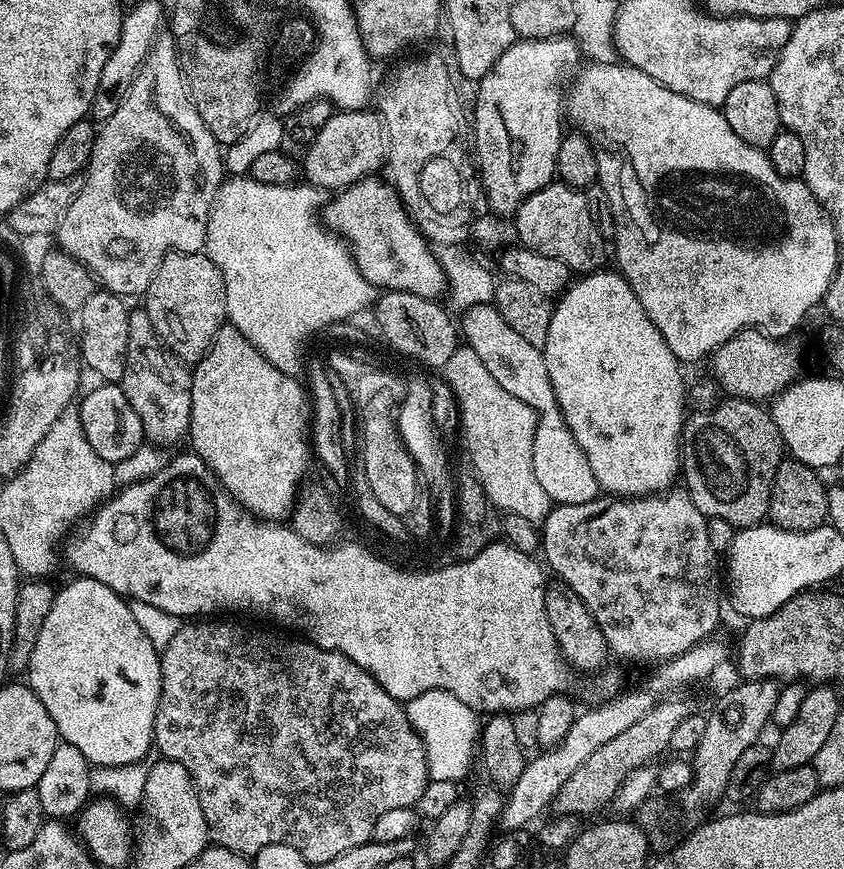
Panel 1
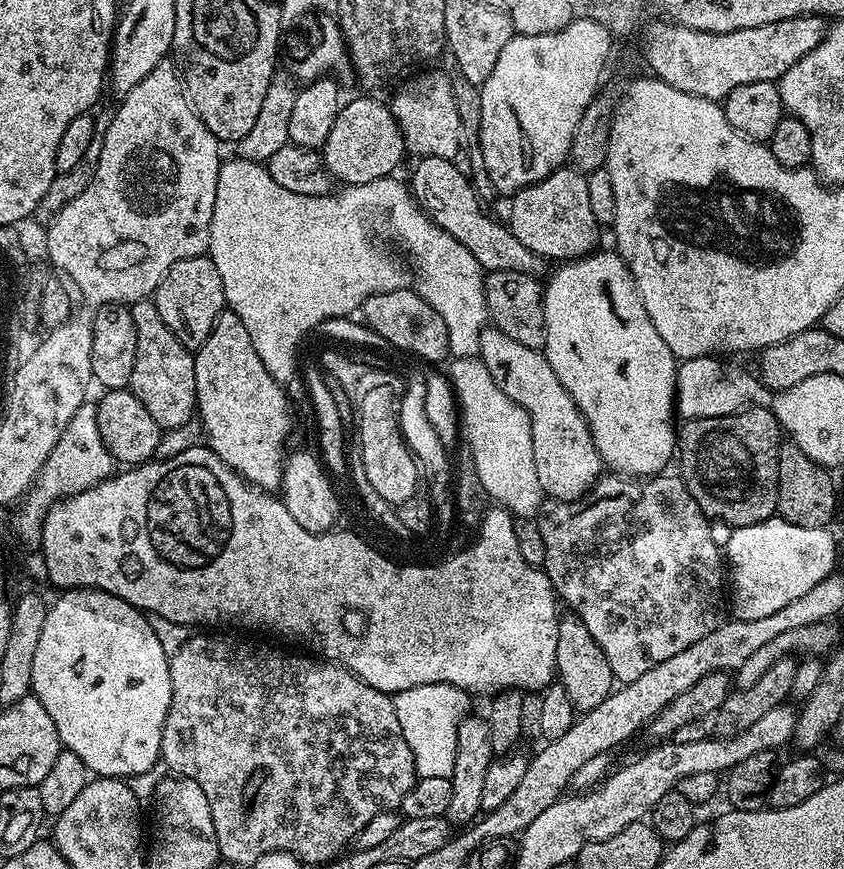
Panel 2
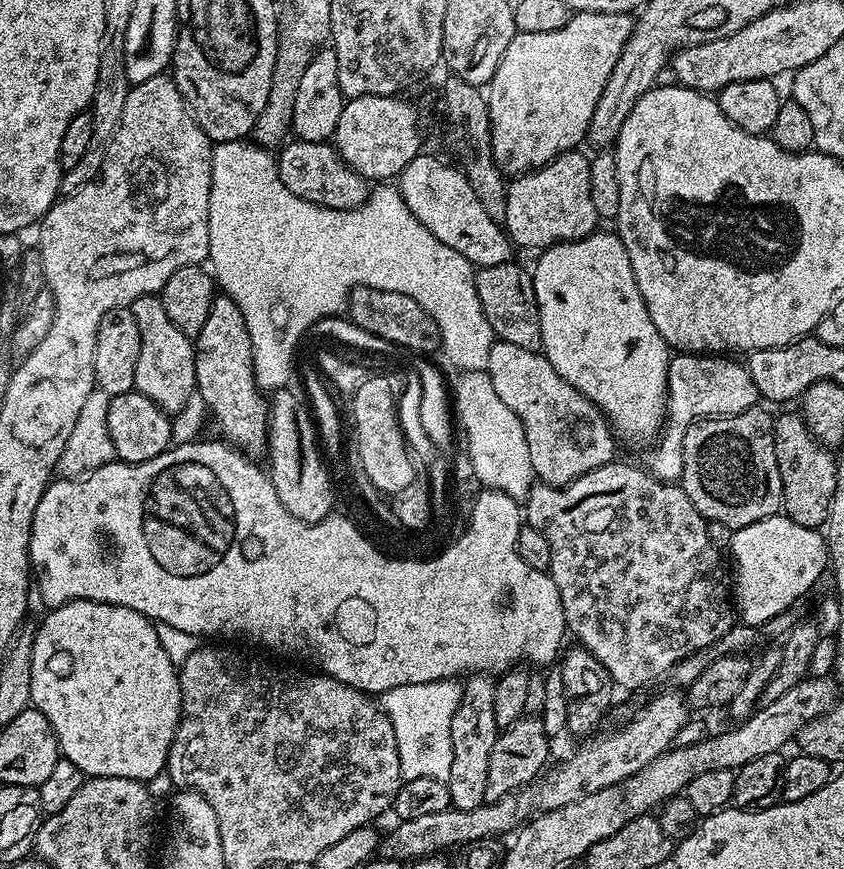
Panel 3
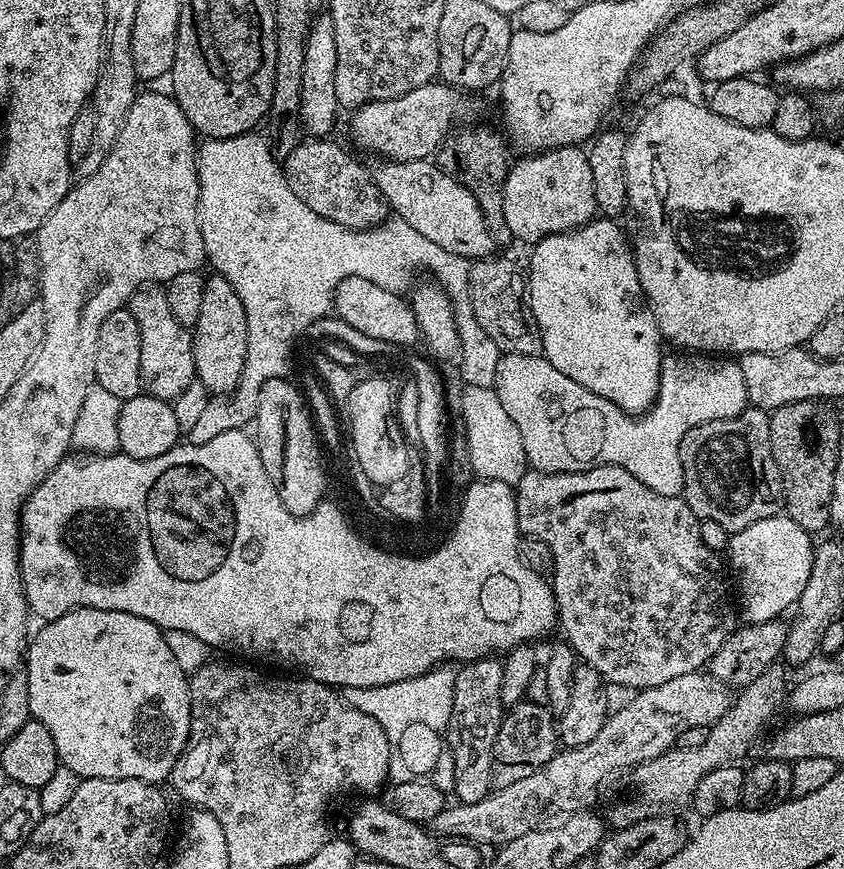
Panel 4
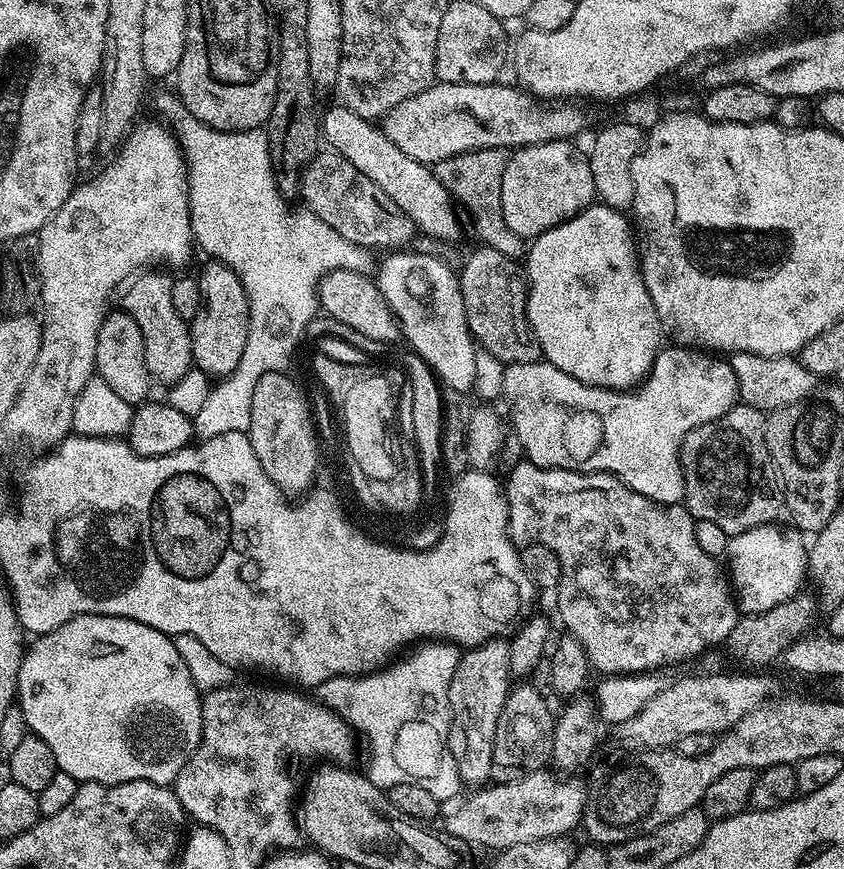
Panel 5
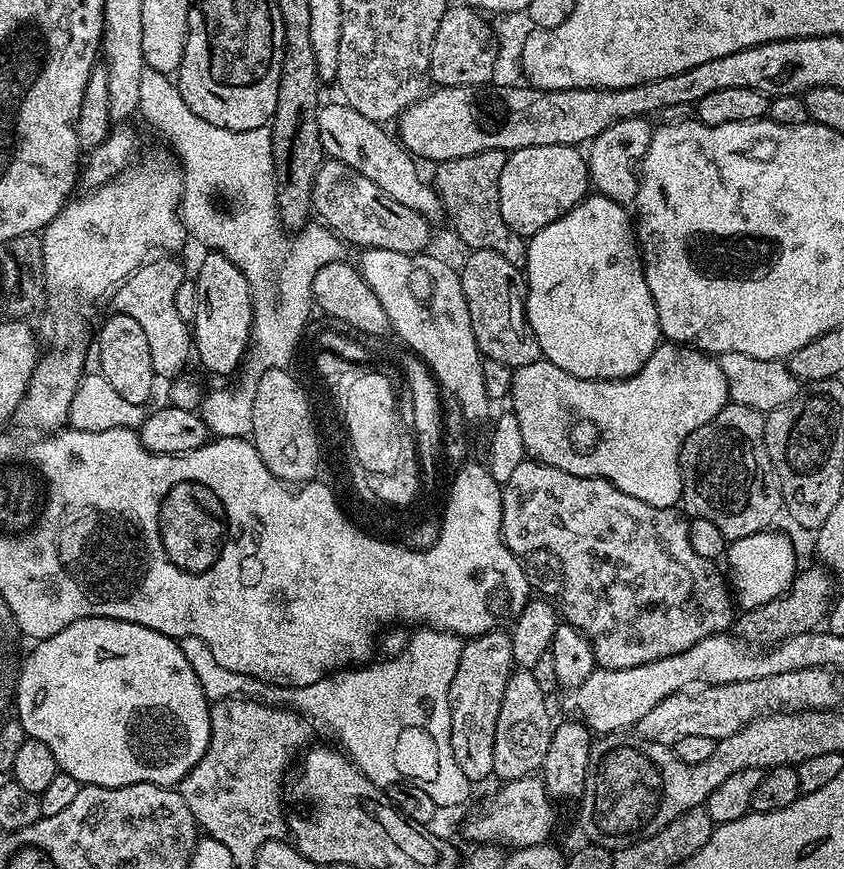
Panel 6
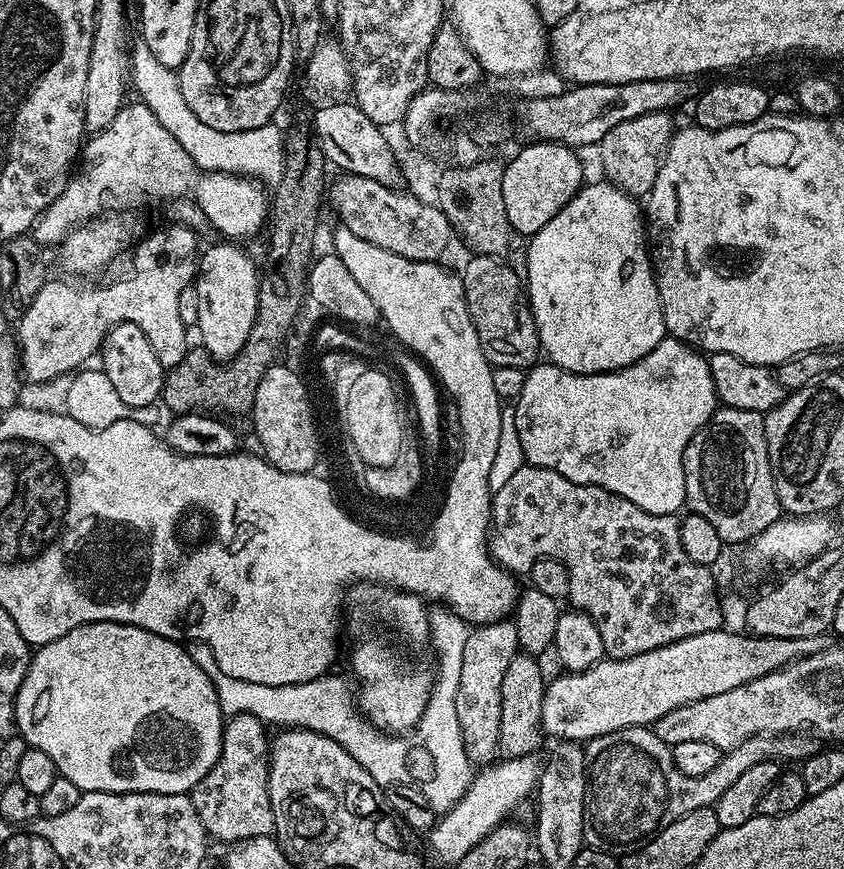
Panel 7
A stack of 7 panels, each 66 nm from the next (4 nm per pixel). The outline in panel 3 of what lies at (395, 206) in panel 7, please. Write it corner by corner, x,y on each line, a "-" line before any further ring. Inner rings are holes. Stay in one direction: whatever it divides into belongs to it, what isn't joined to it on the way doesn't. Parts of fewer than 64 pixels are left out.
293,139
279,149
278,174
282,178
282,186
290,190
290,194
298,194
298,198
306,198
306,202
314,202
318,206
326,206
334,210
359,208
368,198
369,181
353,170
336,151
331,143
306,142

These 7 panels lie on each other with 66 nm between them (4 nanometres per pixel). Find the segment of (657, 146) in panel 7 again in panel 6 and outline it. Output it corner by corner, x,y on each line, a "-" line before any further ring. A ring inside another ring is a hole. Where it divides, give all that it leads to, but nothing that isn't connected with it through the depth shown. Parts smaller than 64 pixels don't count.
635,116
634,118
626,118
622,122
614,122
614,126
610,126
606,130
602,130
602,134
598,134
586,148
586,159
588,161
588,174
590,184
599,195
610,198
614,202
625,206
635,205
636,191
640,185
638,179
638,154
643,154
650,146
652,141
653,125
648,125
647,119

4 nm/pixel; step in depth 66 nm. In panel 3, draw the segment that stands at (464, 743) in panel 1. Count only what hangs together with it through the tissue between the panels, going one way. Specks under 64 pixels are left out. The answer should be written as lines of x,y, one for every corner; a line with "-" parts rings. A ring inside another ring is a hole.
459,679
418,682
414,686
398,686
383,693
378,703
394,726
394,738
398,742
398,762
404,780
414,778
450,778
450,762
454,762
454,746
450,742
450,722
454,722
454,710
462,700
462,684

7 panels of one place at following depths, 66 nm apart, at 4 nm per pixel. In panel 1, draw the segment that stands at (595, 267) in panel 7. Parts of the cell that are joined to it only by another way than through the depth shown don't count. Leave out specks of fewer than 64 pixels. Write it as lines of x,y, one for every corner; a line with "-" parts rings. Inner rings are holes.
597,270
581,275
573,279
562,295
555,301
552,317
550,318
550,334
546,338
546,346
542,350
546,370
550,374
550,382
554,386
554,394
558,398
561,410
564,411
568,425
574,434
576,441
586,454
586,462
590,462
590,470
594,470
594,478
600,483
605,493
615,494
617,497
646,496
659,494
673,487
672,479
677,479
682,468
682,433
686,423
686,411
684,412
684,396
686,400
686,384
680,377
681,361
666,346
666,338
658,334
658,326
646,318
646,310
642,310
642,302
634,294
634,290
628,281
620,275
619,271

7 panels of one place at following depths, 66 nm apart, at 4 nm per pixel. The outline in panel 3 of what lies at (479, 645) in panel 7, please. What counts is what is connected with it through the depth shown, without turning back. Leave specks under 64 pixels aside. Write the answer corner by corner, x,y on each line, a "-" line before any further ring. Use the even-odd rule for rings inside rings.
472,674
463,681
462,700
454,710
454,722
450,722
450,742
454,746
454,762
450,762
448,789
452,807
458,810
474,810
485,803
486,778
492,761
494,742
498,729
494,718
494,690
496,680
488,674

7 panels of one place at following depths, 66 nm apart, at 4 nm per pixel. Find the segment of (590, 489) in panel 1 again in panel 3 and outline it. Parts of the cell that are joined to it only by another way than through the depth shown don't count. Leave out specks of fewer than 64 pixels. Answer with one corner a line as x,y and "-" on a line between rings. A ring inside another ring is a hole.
505,340
490,346
487,369
498,398
518,414
526,430
526,446
530,446
530,466
536,480
560,488
582,474
617,459
617,437
604,413
577,388
570,386
540,352
522,350

